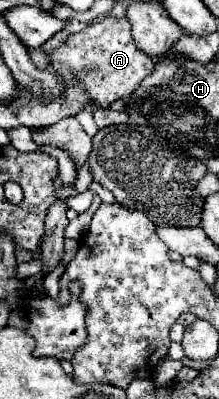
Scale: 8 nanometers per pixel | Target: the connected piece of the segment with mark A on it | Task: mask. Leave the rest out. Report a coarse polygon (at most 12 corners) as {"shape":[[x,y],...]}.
{"shape":[[93,22],[51,50],[65,80],[79,72],[101,108],[153,72],[131,22]]}

